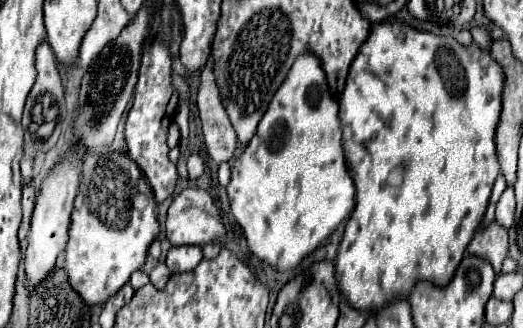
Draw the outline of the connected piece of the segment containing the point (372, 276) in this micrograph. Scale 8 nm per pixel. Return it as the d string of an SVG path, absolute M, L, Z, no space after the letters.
M379 21L371 25L371 35L367 43L363 43L359 55L353 59L347 85L343 89L341 101L339 101L339 119L341 119L341 129L343 129L343 147L347 155L347 163L353 173L355 181L355 209L345 225L343 241L339 245L337 253L337 263L335 263L335 277L337 277L337 287L345 293L349 303L355 309L381 309L395 297L407 297L411 293L411 287L415 285L417 279L435 283L435 285L447 285L451 281L451 275L455 273L455 267L461 263L467 243L471 241L477 225L481 223L489 195L493 189L493 183L499 175L499 157L497 157L497 147L495 147L495 129L499 125L501 117L501 95L503 95L503 69L489 51L483 51L477 43L471 45L461 45L453 37L441 37L433 35L427 31L419 31L415 27L409 27L407 23L389 23L389 21Z

